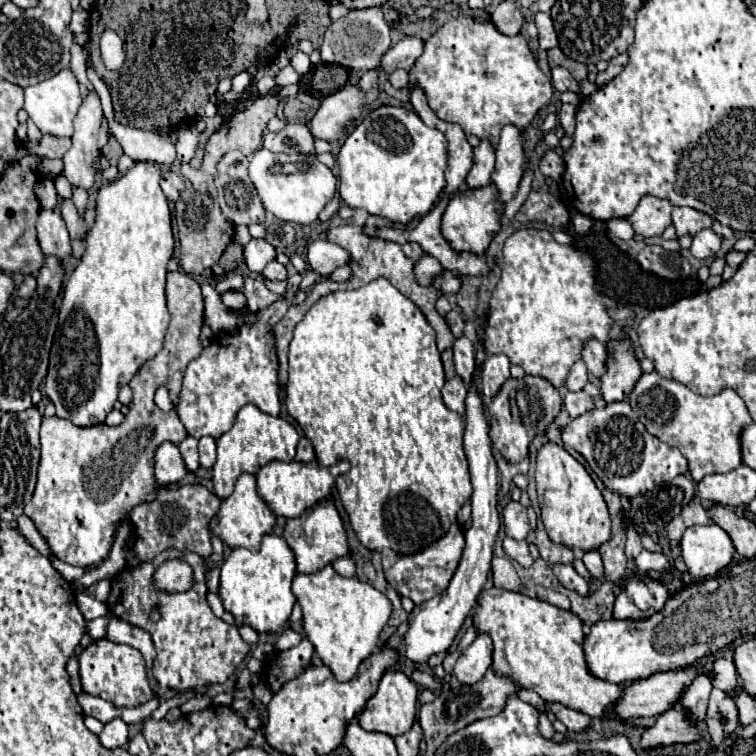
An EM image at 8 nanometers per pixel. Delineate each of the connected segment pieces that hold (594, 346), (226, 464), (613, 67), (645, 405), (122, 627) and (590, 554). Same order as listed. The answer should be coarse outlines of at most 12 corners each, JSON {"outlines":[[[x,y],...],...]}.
{"outlines":[[[588,339],[582,361],[588,371],[600,379],[606,371],[608,351]],[[252,403],[216,439],[214,493],[242,473],[292,461],[298,431]],[[626,53],[608,61],[608,69],[598,73],[596,85],[612,81],[628,63]],[[656,371],[630,393],[694,481],[742,465],[754,421],[736,391],[702,397]],[[112,617],[106,639],[138,649],[148,669],[156,647],[144,629]],[[596,549],[584,551],[582,561],[592,577],[600,579],[602,567]]]}

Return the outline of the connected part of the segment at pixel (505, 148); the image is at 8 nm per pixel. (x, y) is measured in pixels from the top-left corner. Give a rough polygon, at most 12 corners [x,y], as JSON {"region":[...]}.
{"region":[[506,125],[492,183],[502,205],[514,199],[526,157],[522,131]]}

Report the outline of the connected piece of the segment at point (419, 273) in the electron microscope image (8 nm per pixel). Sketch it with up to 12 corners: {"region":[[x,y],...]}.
{"region":[[422,255],[414,273],[418,283],[432,285],[442,265]]}

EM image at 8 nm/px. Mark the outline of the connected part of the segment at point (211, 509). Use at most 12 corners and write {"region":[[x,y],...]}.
{"region":[[204,485],[158,487],[136,505],[134,555],[212,553],[220,499]]}

